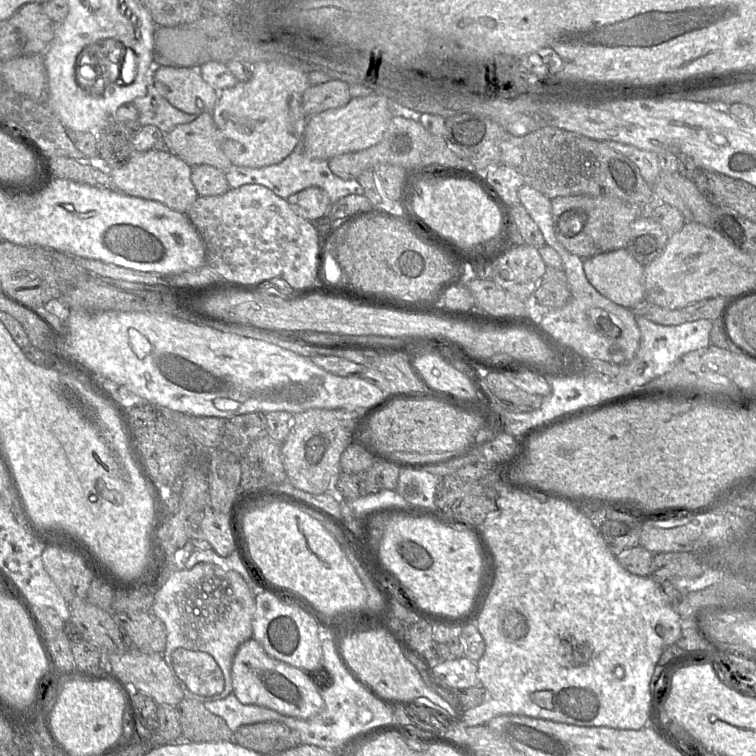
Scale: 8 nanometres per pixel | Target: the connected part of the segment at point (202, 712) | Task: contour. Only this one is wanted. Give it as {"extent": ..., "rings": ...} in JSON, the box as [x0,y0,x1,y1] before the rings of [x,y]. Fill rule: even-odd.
{"extent":[177,697,233,741],"rings":[[[184,697],[177,708],[185,741],[233,741],[233,732],[225,720],[206,709],[203,702]]]}

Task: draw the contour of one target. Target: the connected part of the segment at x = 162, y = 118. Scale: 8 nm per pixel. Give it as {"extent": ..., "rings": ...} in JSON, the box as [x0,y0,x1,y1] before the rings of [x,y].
{"extent":[132,60,197,134],"rings":[[[154,60],[151,62],[146,72],[147,94],[136,98],[132,103],[139,111],[138,121],[142,126],[153,125],[168,134],[178,125],[194,121],[197,116],[178,110],[158,92],[154,75],[160,66]]]}

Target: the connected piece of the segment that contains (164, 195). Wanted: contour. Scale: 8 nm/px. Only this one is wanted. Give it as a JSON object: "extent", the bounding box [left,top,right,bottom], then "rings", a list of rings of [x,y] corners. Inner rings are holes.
{"extent":[106,148,199,213],"rings":[[[166,148],[134,152],[123,165],[106,169],[117,191],[133,197],[160,202],[180,213],[187,213],[199,196],[191,180],[193,167]]]}

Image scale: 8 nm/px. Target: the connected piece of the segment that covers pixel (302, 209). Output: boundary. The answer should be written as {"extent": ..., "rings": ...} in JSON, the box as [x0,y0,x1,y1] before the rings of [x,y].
{"extent":[287,187,331,222],"rings":[[[310,187],[295,193],[287,202],[295,213],[310,222],[326,217],[331,207],[328,194],[318,187]]]}

